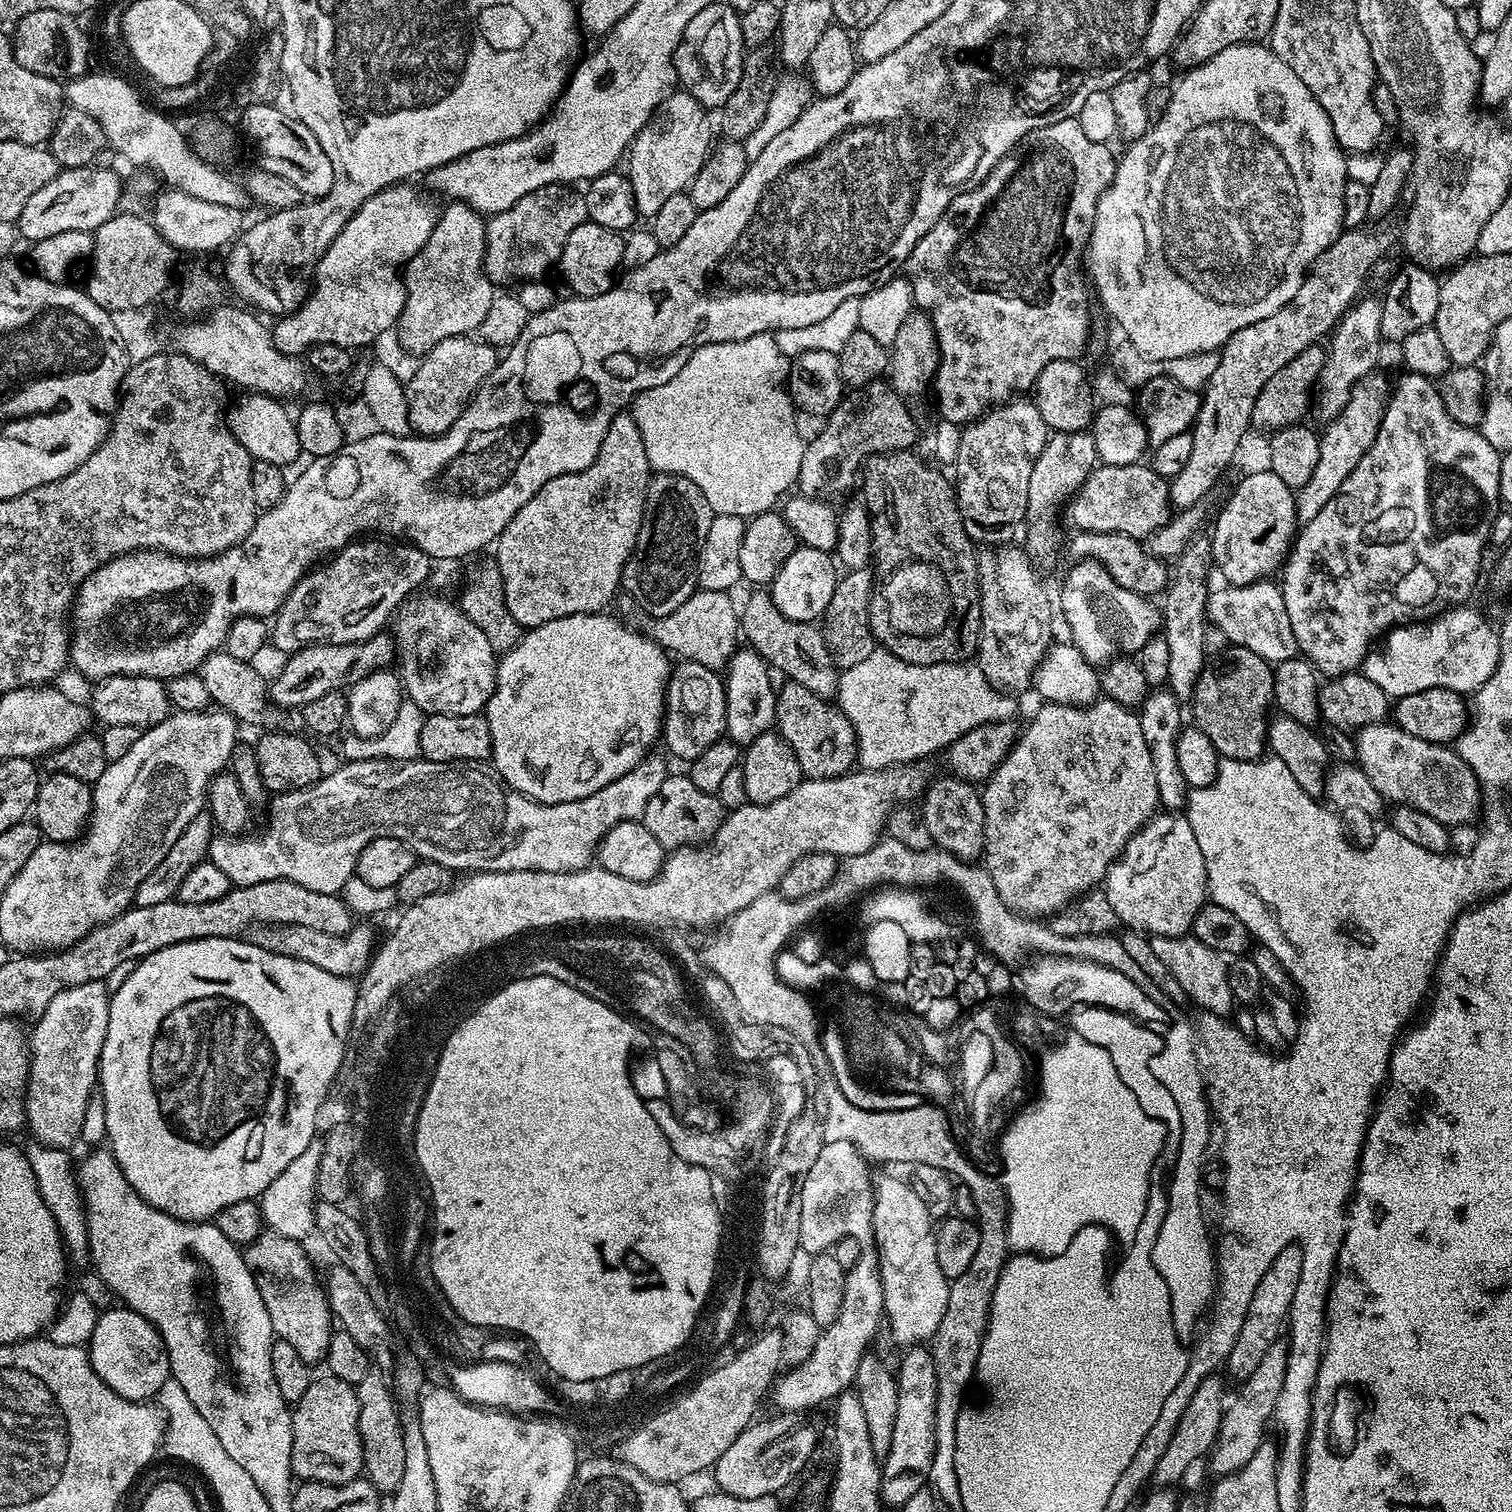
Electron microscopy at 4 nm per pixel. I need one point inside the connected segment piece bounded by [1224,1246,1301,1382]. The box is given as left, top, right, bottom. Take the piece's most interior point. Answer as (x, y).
(1269, 1305)

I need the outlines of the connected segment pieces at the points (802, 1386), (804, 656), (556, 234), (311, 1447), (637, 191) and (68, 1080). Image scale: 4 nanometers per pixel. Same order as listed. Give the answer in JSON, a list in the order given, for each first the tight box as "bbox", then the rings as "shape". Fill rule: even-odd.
[{"bbox":[776,1246,884,1413],"shape":[[[868,1246],[863,1249],[858,1262],[853,1268],[847,1269],[846,1290],[842,1294],[842,1310],[838,1310],[838,1318],[829,1328],[823,1329],[810,1354],[800,1364],[783,1373],[779,1381],[780,1393],[776,1396],[777,1413],[798,1412],[807,1413],[807,1408],[815,1404],[824,1404],[835,1401],[842,1392],[847,1392],[853,1387],[853,1380],[858,1364],[865,1353],[872,1347],[875,1331],[878,1329],[879,1319],[884,1315],[884,1283],[878,1270],[878,1253],[875,1247]],[[860,1278],[870,1278],[874,1284],[874,1293],[870,1292],[870,1284]]]},{"bbox":[738,590,838,698],"shape":[[[752,590],[744,608],[738,612],[738,628],[746,639],[747,647],[757,652],[768,664],[769,669],[778,671],[784,678],[806,686],[821,698],[832,698],[836,695],[838,667],[832,660],[821,629],[815,623],[799,624],[797,620],[786,618],[782,610],[764,590]]]},{"bbox":[484,183,588,285],"shape":[[[563,183],[546,185],[518,199],[506,210],[496,212],[487,217],[484,225],[484,272],[493,285],[512,284],[541,279],[548,267],[559,265],[560,255],[564,249],[566,238],[574,226],[583,224],[588,219],[586,202],[576,188]]]},{"bbox":[291,1374,364,1486],"shape":[[[324,1374],[324,1377],[313,1379],[312,1384],[306,1390],[306,1394],[302,1394],[302,1398],[295,1401],[294,1407],[291,1409],[292,1415],[292,1475],[301,1481],[318,1480],[325,1486],[335,1486],[337,1484],[348,1484],[349,1481],[357,1479],[364,1471],[364,1459],[362,1458],[362,1438],[358,1430],[358,1398],[353,1385],[340,1381],[339,1378]]]},{"bbox":[626,90,713,217],"shape":[[[673,90],[632,141],[626,158],[626,175],[641,217],[655,216],[666,198],[683,191],[704,165],[713,147],[712,128],[704,112],[707,112],[705,105],[698,103],[687,90]]]},{"bbox":[24,980,110,1149],"shape":[[[95,980],[86,982],[82,986],[70,986],[70,990],[62,990],[50,998],[50,1002],[44,1007],[43,1012],[39,1013],[36,1025],[28,1036],[28,1087],[24,1090],[24,1118],[27,1131],[32,1131],[36,1135],[35,1139],[41,1144],[46,1144],[50,1148],[71,1149],[72,1143],[80,1140],[80,1131],[82,1130],[82,1118],[86,1116],[86,1106],[94,1094],[94,1087],[98,1082],[98,1073],[100,1071],[100,1055],[102,1046],[106,1042],[106,1030],[108,1029],[108,1019],[110,1018],[110,1006],[108,1005],[110,993],[107,990],[105,981]]]}]

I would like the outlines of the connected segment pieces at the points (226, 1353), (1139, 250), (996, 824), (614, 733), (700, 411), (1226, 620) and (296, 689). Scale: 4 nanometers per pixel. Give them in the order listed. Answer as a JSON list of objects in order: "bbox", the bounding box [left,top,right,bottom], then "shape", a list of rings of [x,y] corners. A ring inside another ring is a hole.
[{"bbox":[75,1150,266,1418],"shape":[[[92,1150],[84,1161],[75,1165],[76,1185],[80,1188],[82,1203],[84,1205],[84,1217],[88,1223],[88,1254],[91,1267],[96,1267],[98,1275],[104,1279],[104,1284],[110,1291],[116,1292],[120,1288],[120,1296],[127,1307],[132,1308],[140,1315],[144,1315],[161,1334],[165,1344],[166,1354],[169,1356],[169,1370],[171,1379],[186,1390],[190,1402],[194,1402],[194,1410],[202,1414],[202,1418],[208,1416],[208,1412],[236,1412],[236,1404],[248,1404],[248,1396],[252,1396],[252,1384],[244,1380],[244,1364],[240,1364],[240,1356],[244,1356],[244,1328],[248,1328],[248,1320],[252,1316],[260,1316],[260,1308],[266,1308],[266,1302],[262,1302],[262,1294],[258,1294],[258,1286],[250,1274],[250,1270],[244,1261],[243,1251],[218,1230],[212,1222],[189,1222],[180,1220],[177,1216],[171,1216],[160,1212],[154,1206],[150,1206],[130,1186],[130,1182],[122,1174],[120,1163],[112,1157],[111,1151]]]},{"bbox":[1086,42,1348,360],"shape":[[[1260,42],[1255,44],[1235,44],[1218,54],[1214,54],[1205,64],[1200,64],[1197,68],[1187,69],[1183,75],[1184,77],[1177,82],[1176,89],[1173,90],[1172,97],[1169,98],[1168,105],[1165,106],[1164,113],[1160,116],[1160,121],[1157,119],[1144,136],[1131,141],[1127,145],[1128,149],[1125,150],[1124,157],[1121,155],[1117,159],[1116,177],[1112,179],[1111,186],[1102,194],[1098,204],[1096,221],[1092,227],[1092,236],[1088,240],[1088,250],[1086,253],[1086,268],[1090,273],[1090,284],[1094,289],[1095,295],[1096,292],[1100,295],[1100,300],[1104,303],[1105,310],[1116,319],[1117,326],[1128,335],[1125,336],[1127,343],[1133,344],[1138,351],[1150,360],[1182,358],[1183,356],[1194,355],[1198,352],[1216,352],[1223,348],[1225,342],[1238,330],[1242,330],[1262,318],[1270,318],[1270,314],[1282,310],[1282,306],[1286,306],[1286,302],[1290,302],[1290,298],[1294,298],[1294,294],[1298,294],[1304,277],[1308,269],[1312,267],[1313,262],[1318,258],[1318,254],[1322,254],[1322,250],[1330,247],[1345,227],[1344,187],[1348,184],[1348,164],[1344,161],[1344,156],[1346,157],[1345,149],[1341,148],[1336,140],[1336,135],[1326,110],[1322,110],[1322,106],[1318,106],[1314,94],[1310,94],[1310,90],[1306,90],[1306,82],[1302,82],[1302,78],[1298,78],[1298,74],[1294,74],[1294,70],[1290,70],[1290,66],[1286,66],[1286,62],[1282,62],[1282,58],[1278,58],[1273,54],[1271,47],[1265,46]]]},{"bbox":[982,698,1161,918],"shape":[[[1101,698],[1087,706],[1075,704],[1045,703],[1032,716],[1032,721],[1017,735],[1015,744],[1006,754],[1004,761],[993,770],[982,788],[984,802],[984,855],[983,867],[988,869],[996,892],[1007,908],[1025,918],[1045,916],[1051,918],[1068,907],[1081,894],[1093,891],[1103,881],[1113,863],[1119,860],[1124,847],[1141,827],[1156,816],[1161,807],[1158,794],[1158,778],[1154,774],[1154,762],[1150,758],[1150,746],[1142,734],[1139,715],[1133,709],[1118,702]]]},{"bbox":[482,614,670,804],"shape":[[[593,614],[590,616],[567,616],[558,618],[554,622],[546,622],[537,628],[527,629],[521,635],[515,648],[503,653],[496,665],[496,689],[492,691],[492,697],[488,699],[488,705],[482,713],[484,721],[490,728],[492,739],[492,755],[490,763],[496,769],[500,779],[528,796],[539,804],[561,804],[562,802],[574,802],[602,790],[602,786],[610,786],[622,774],[634,770],[645,756],[649,755],[652,743],[659,741],[662,736],[662,725],[664,723],[664,705],[666,693],[669,691],[668,678],[670,675],[670,656],[665,649],[661,648],[651,636],[643,631],[635,632],[627,628],[620,620],[615,620],[609,614]]]},{"bbox":[630,332,806,518],"shape":[[[770,332],[754,334],[745,340],[707,344],[695,349],[689,355],[684,365],[674,374],[674,378],[670,378],[670,382],[638,393],[630,405],[630,415],[634,418],[638,434],[642,436],[642,446],[646,446],[646,458],[649,465],[656,472],[669,472],[670,474],[678,474],[679,476],[690,478],[690,482],[694,482],[694,486],[698,486],[698,490],[702,490],[706,502],[715,515],[734,514],[735,516],[751,518],[763,512],[771,512],[777,507],[781,497],[789,491],[787,488],[791,489],[795,485],[798,478],[798,466],[802,466],[802,454],[804,453],[806,440],[805,437],[800,437],[800,428],[796,425],[798,409],[786,387],[790,360],[789,357],[786,358],[784,355],[786,355],[785,349],[778,346],[775,335]]]},{"bbox":[1211,581,1299,664],"shape":[[[1256,581],[1246,587],[1236,585],[1224,586],[1224,589],[1213,591],[1211,621],[1220,626],[1227,634],[1228,641],[1235,647],[1244,647],[1259,657],[1266,659],[1271,664],[1295,659],[1299,653],[1297,639],[1294,638],[1293,627],[1290,626],[1290,616],[1286,613],[1285,598],[1280,587],[1273,581]]]},{"bbox":[270,638,397,709],"shape":[[[371,638],[359,644],[307,644],[289,655],[281,673],[270,680],[270,700],[273,705],[299,709],[322,694],[351,686],[367,674],[389,667],[397,659],[396,645],[391,639]]]}]

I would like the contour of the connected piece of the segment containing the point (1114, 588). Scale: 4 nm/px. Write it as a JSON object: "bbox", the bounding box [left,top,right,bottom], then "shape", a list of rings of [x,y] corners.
{"bbox":[1064,558,1161,666],"shape":[[[1089,558],[1073,563],[1071,566],[1073,568],[1069,570],[1068,578],[1064,582],[1064,620],[1072,631],[1071,643],[1076,645],[1089,664],[1103,666],[1109,660],[1138,654],[1161,631],[1161,609],[1157,605],[1155,608],[1149,597],[1126,590],[1126,586],[1118,583],[1099,560]]]}

